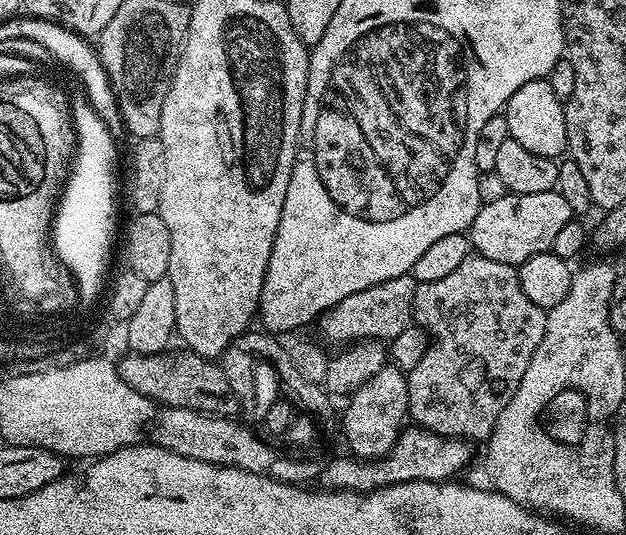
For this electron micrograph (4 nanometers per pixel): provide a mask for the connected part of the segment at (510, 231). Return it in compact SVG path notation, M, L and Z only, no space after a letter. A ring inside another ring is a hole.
M557 189L548 192L532 192L531 194L506 193L500 200L492 200L479 205L476 220L472 220L468 237L471 247L488 260L500 260L500 264L508 264L515 268L522 265L532 256L553 251L556 235L564 224L572 221L572 215L564 196L560 196Z

